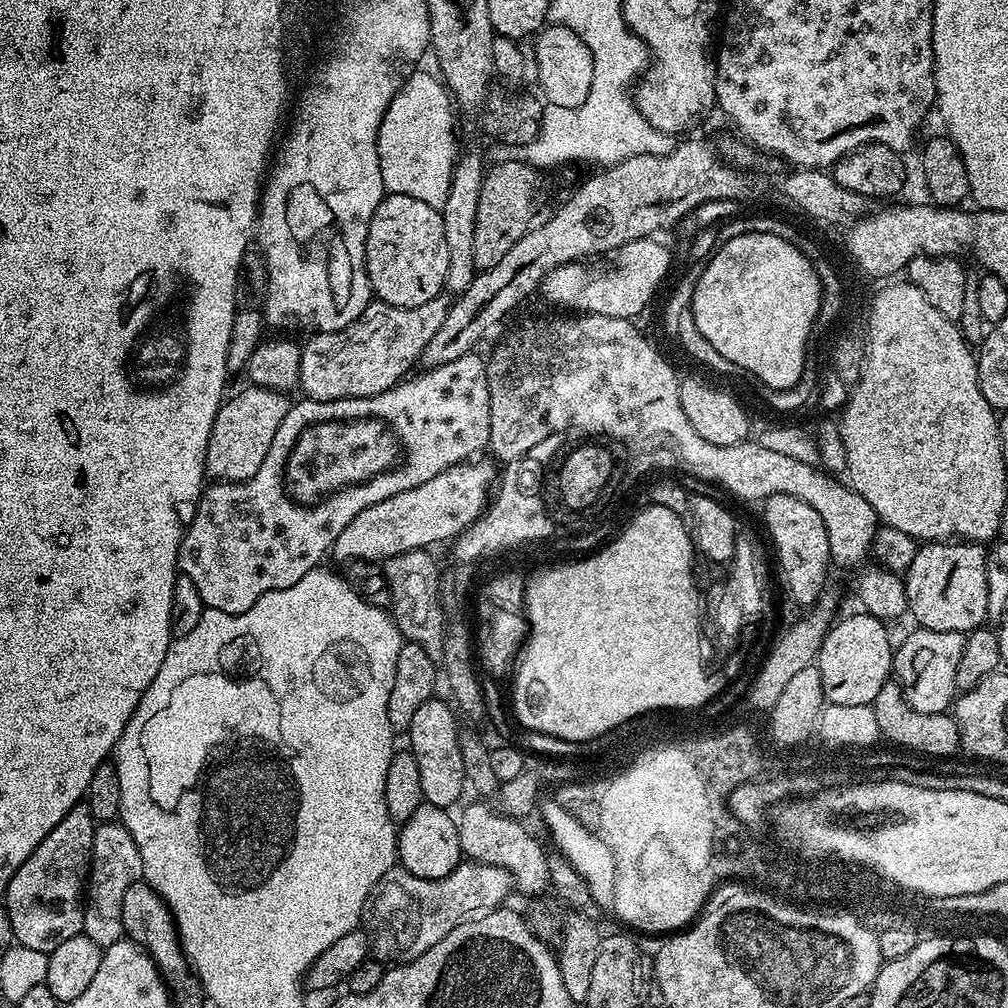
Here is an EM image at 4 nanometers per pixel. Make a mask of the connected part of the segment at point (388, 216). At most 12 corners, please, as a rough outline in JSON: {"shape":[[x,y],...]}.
{"shape":[[388,194],[364,265],[375,299],[422,306],[445,291],[441,209]]}

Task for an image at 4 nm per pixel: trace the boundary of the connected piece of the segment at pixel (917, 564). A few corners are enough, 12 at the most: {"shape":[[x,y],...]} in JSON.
{"shape":[[928,542],[904,576],[921,628],[989,619],[980,542]]}

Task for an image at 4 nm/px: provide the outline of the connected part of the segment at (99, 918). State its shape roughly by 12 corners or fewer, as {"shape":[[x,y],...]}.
{"shape":[[122,822],[94,827],[83,935],[125,939],[122,898],[145,864]]}

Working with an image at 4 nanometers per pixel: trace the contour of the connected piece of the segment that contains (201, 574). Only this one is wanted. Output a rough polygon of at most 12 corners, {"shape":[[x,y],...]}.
{"shape":[[485,357],[289,407],[209,483],[205,608],[294,586],[374,502],[488,448]]}

